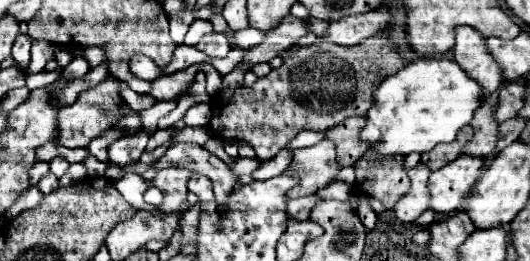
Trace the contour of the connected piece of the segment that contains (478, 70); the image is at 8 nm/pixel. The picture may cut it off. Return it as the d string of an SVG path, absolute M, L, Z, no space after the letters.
M458 27L456 29L454 61L466 71L468 77L474 77L474 81L482 87L482 93L480 93L482 101L486 101L502 85L502 75L498 73L498 65L494 65L494 57L486 55L484 41L486 41L486 37L482 37L482 33L478 33L476 29L470 29L470 27Z

